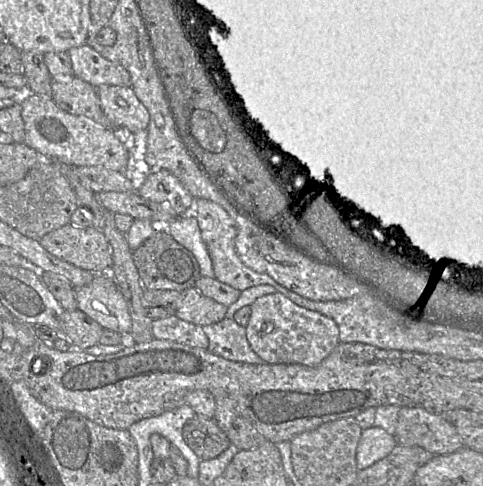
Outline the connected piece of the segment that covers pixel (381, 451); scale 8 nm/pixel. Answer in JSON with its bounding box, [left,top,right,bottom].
[356,426,398,470]

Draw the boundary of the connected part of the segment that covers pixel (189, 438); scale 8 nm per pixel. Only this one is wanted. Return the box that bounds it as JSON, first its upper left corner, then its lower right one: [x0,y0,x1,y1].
[183,414,231,461]

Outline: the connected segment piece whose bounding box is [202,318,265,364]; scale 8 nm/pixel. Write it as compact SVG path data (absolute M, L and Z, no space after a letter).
M233 318L202 326L208 338L209 352L227 360L249 364L265 363L250 347L245 327L239 325Z

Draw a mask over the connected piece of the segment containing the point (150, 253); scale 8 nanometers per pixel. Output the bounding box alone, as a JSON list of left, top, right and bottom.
[132,229,200,291]

